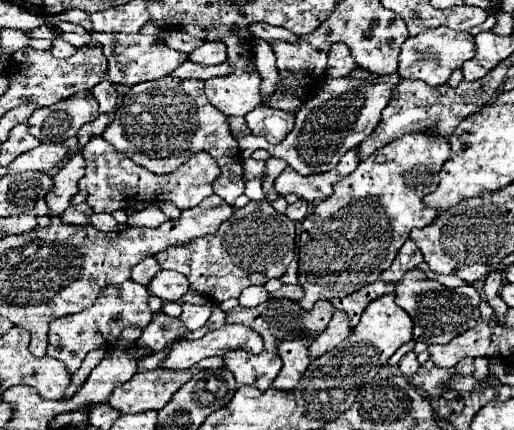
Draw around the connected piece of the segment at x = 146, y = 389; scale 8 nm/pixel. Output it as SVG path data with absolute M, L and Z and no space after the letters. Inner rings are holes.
M207 357L207 359L201 359L195 367L181 369L181 371L163 369L163 367L157 367L153 371L139 371L139 373L135 373L133 379L129 379L127 383L123 383L113 390L108 404L114 409L119 409L121 413L141 413L141 411L149 411L149 409L159 411L173 397L173 393L193 377L193 373L203 371L203 369L217 369L217 367L223 367L223 357L211 357L211 359Z

